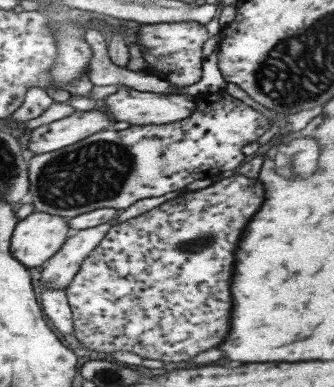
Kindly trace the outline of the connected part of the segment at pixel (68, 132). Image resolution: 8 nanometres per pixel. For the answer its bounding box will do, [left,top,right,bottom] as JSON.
[29,111,113,155]

